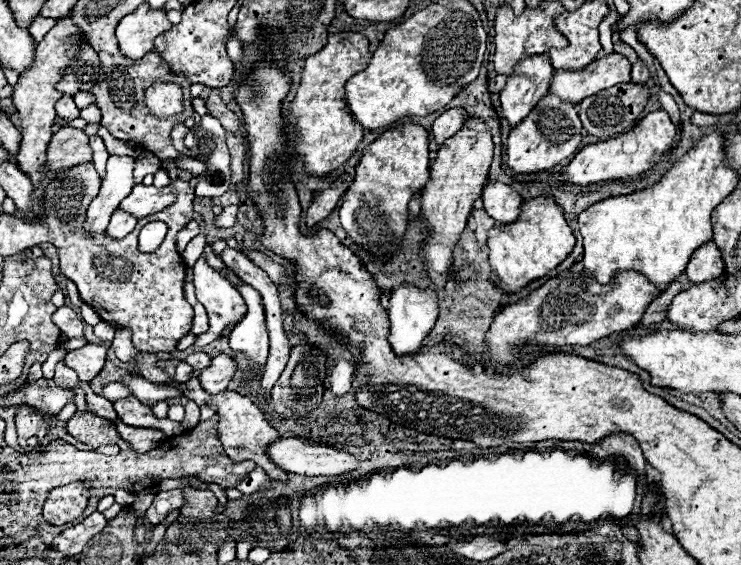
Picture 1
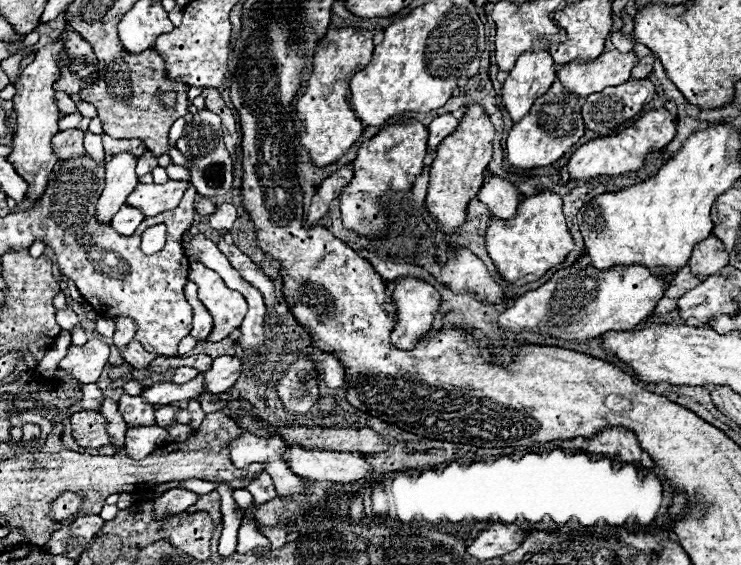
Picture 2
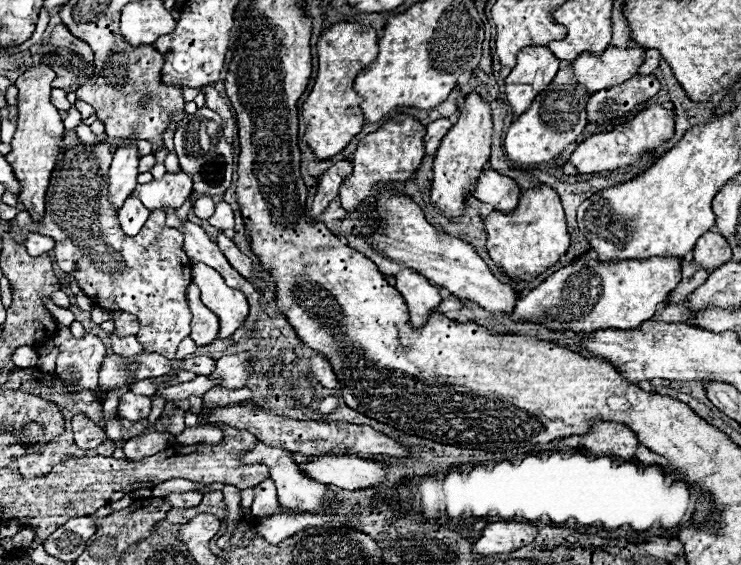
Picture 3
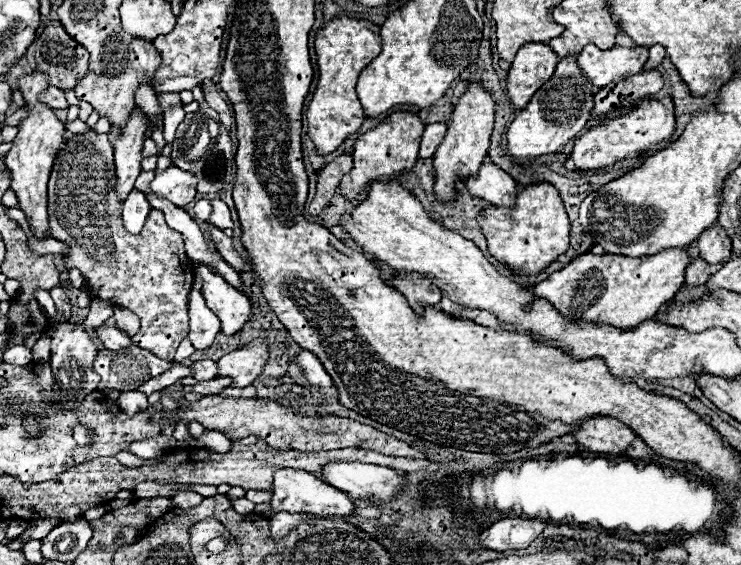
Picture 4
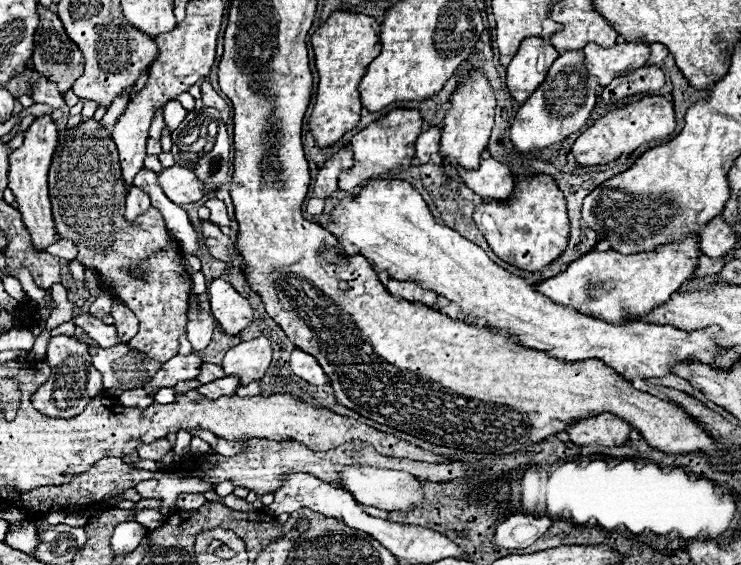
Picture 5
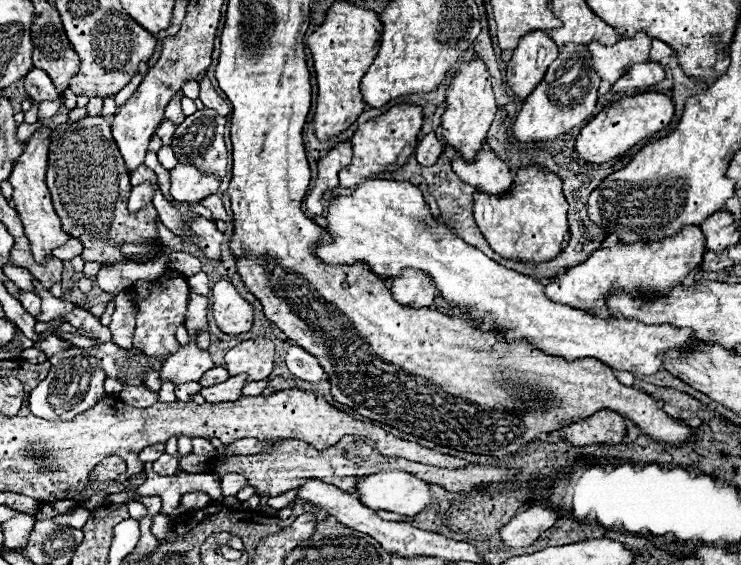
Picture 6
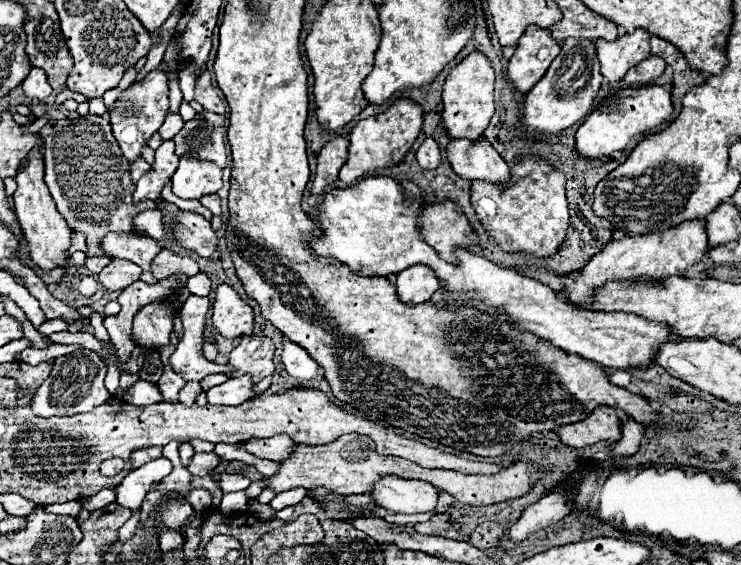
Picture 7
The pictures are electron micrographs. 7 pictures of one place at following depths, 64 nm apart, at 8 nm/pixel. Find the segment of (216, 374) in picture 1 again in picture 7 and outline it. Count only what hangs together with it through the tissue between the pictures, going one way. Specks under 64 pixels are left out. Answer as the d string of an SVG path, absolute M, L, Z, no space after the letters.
M244 336L242 342L230 352L230 364L236 368L236 376L252 374L254 382L260 382L262 378L270 376L274 372L274 344L266 336Z

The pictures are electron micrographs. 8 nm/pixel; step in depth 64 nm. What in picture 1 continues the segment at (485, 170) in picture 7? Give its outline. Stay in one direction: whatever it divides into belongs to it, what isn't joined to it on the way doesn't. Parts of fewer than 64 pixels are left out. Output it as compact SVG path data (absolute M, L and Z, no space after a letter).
M488 182L482 192L482 202L484 202L484 210L488 212L488 216L492 216L496 222L508 224L518 218L520 206L524 200L510 186L502 182Z

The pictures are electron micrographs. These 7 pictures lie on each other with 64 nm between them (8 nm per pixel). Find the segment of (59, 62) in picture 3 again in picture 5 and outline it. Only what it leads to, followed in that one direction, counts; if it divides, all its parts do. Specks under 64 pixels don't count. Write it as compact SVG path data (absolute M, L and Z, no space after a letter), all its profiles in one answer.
M38 4L38 14L40 14L40 24L36 28L36 34L34 34L34 54L32 54L32 64L34 64L34 70L42 72L48 80L56 82L60 92L66 92L72 88L72 84L76 82L76 78L82 74L82 68L84 68L84 58L82 58L82 52L78 50L78 46L68 38L60 18L50 10L50 8L44 8L42 4Z

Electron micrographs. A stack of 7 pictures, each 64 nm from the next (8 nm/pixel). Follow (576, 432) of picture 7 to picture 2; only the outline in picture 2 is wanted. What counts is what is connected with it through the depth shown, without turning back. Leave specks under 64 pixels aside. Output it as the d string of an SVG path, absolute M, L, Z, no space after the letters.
M620 426L602 428L594 438L586 440L586 452L590 454L602 454L602 456L618 456L622 462L638 464L640 462L640 444L636 436Z

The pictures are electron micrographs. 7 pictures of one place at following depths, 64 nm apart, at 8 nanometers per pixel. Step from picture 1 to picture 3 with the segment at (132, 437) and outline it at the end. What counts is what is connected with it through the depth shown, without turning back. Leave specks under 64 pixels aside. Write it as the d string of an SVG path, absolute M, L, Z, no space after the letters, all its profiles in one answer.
M150 430L146 434L140 434L140 436L130 438L124 444L124 452L126 452L126 456L130 460L144 460L148 456L154 456L156 452L162 452L170 444L174 444L174 436L170 432Z

